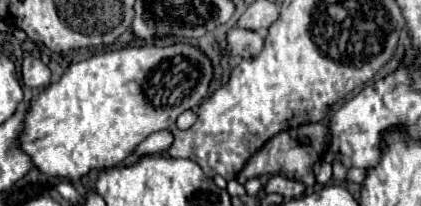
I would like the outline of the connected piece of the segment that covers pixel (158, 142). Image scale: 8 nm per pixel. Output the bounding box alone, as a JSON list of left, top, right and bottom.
[135,129,173,155]

